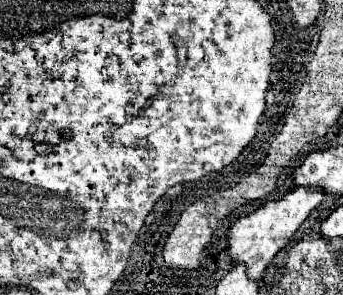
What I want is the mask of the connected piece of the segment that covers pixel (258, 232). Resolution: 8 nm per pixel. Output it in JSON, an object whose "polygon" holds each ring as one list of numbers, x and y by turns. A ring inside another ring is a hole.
{"polygon":[[297,186,281,200,265,202,255,212,239,218,229,230,229,252,235,262,243,262,247,266,249,278,261,278,265,268,271,264,273,256,289,242,293,232,305,222,305,218,323,202,325,194,321,190,309,190,309,186]]}

